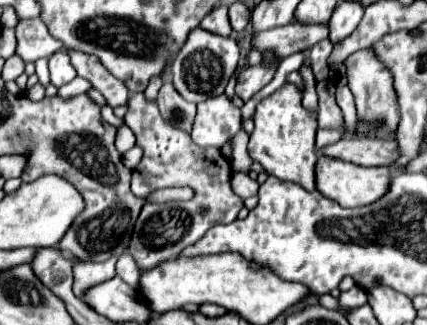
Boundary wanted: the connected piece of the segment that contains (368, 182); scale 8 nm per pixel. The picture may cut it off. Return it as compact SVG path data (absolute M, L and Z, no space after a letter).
M320 157L316 163L316 189L326 197L336 201L342 207L362 207L380 199L390 185L388 167L360 167L340 159Z

